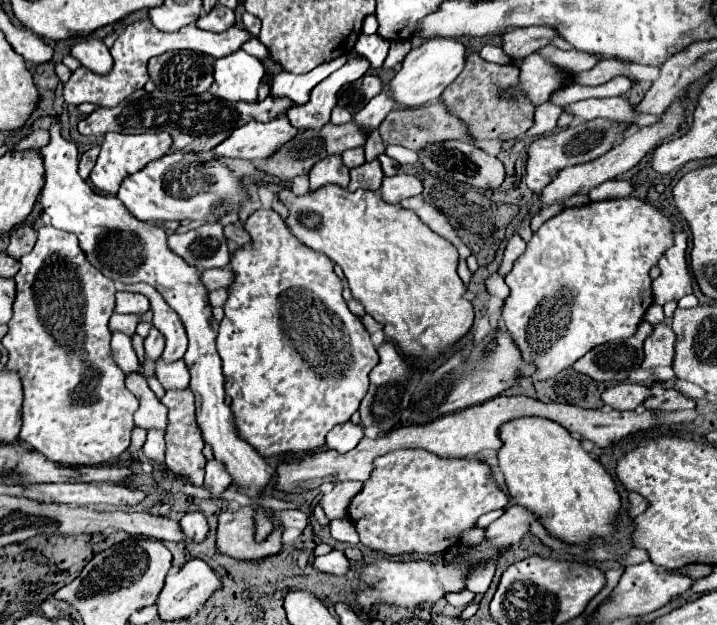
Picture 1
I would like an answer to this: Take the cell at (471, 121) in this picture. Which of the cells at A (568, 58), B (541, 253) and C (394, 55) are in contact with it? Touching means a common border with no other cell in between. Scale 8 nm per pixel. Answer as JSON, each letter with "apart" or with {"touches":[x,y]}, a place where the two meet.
{"A":"apart","B":"apart","C":"apart"}

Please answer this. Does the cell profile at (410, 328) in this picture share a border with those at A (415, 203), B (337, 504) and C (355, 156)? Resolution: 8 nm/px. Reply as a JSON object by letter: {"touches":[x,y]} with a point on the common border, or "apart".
{"A":{"touches":[431,229]},"B":"apart","C":{"touches":[343,162]}}

